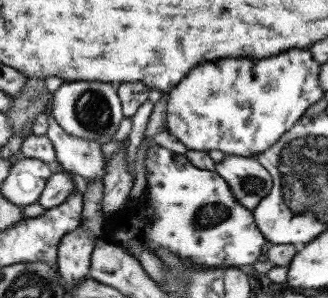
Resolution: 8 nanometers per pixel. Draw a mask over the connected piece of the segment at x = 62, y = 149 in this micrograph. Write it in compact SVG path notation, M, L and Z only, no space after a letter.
M52 117L48 119L47 138L53 143L56 160L65 171L84 179L104 178L109 159L97 141L67 134Z

